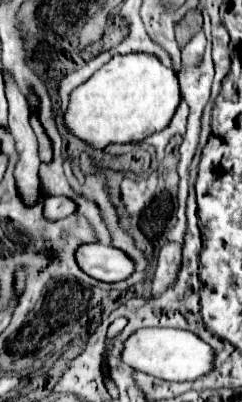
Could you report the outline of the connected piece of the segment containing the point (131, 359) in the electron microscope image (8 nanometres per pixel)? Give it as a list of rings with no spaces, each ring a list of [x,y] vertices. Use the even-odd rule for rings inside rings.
[[[141,328],[135,330],[123,344],[121,360],[133,370],[151,374],[161,380],[195,380],[213,368],[213,350],[189,330],[177,328]]]

